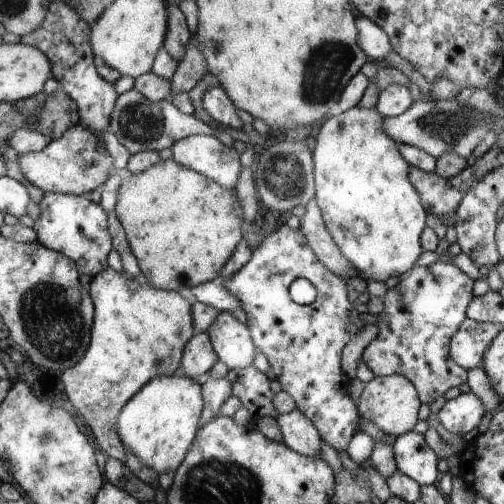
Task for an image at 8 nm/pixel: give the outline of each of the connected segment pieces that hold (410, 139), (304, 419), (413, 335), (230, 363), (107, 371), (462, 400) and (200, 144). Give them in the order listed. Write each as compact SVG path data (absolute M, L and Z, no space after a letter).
M457 98L450 100L416 101L410 109L395 117L384 117L384 130L402 145L418 147L438 160L446 153L467 159L474 148L494 136L490 114L480 112L470 105L461 104Z
M295 408L288 414L279 414L275 421L280 427L283 441L292 450L308 457L321 456L323 440L314 423L302 411Z
M448 261L416 266L409 274L383 296L384 312L378 315L380 334L366 346L361 360L376 377L400 373L411 379L419 398L430 405L450 388L467 382L468 371L451 359L449 342L467 319L475 280Z
M222 311L206 332L214 344L216 356L230 371L253 364L256 354L251 334L229 311Z
M109 267L90 278L92 298L96 307L95 322L91 326L91 342L87 353L71 369L60 373L63 388L75 410L90 426L104 457L112 457L126 464L124 443L119 435L117 418L124 405L154 377L167 377L180 371L183 350L195 336L194 312L189 300L179 292L152 287L142 276L128 277Z
M470 392L460 393L457 398L446 401L437 415L448 432L462 436L470 432L476 433L486 411L482 400Z
M190 135L171 146L172 158L182 166L199 171L219 182L224 188L234 188L240 172L238 152L210 135Z

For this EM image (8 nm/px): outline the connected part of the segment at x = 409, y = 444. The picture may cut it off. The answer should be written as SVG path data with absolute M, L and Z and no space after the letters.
M415 431L401 434L393 445L397 470L419 485L434 485L438 480L438 458L428 448L424 436Z

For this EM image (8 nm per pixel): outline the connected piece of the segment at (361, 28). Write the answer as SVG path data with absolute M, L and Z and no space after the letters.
M360 15L357 22L359 36L358 41L364 49L364 54L369 56L369 60L375 62L376 59L383 60L390 51L393 50L388 35L372 20Z

